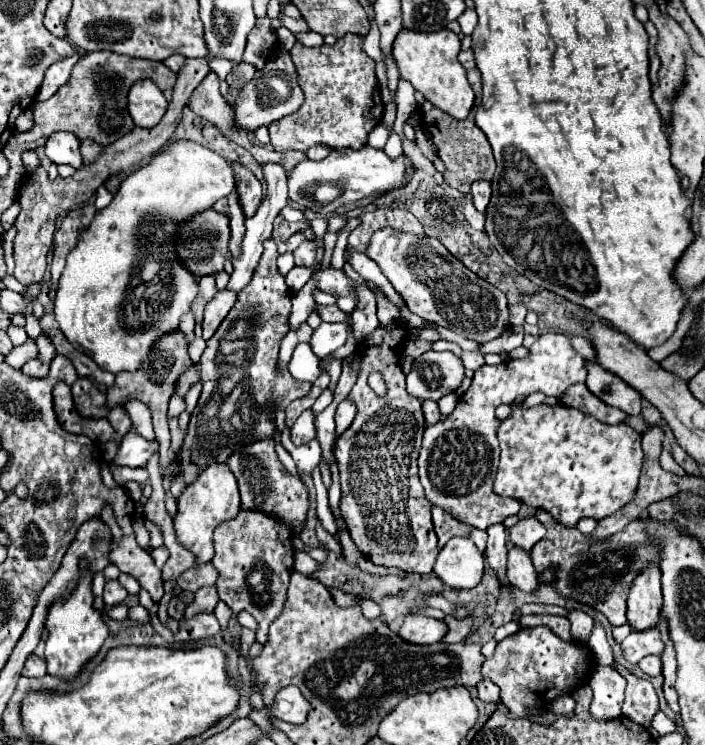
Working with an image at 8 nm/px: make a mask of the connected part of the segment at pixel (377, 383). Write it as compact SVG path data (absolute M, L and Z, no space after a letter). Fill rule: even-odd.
M371 373L369 375L369 387L379 395L379 397L385 397L387 395L387 385L385 385L385 379L381 373Z

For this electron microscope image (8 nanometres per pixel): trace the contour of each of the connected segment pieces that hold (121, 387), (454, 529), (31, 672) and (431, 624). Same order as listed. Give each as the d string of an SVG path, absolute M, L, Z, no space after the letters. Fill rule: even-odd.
M177 329L171 331L169 335L163 335L155 345L153 351L149 353L149 359L145 359L145 363L135 371L135 373L127 373L121 371L115 375L115 383L111 385L111 393L107 395L107 405L121 405L123 397L135 397L139 401L143 401L151 413L153 413L153 425L159 427L155 429L157 441L159 441L159 455L161 455L161 467L165 471L171 453L169 453L169 427L167 427L167 403L171 399L171 395L175 393L175 385L177 385L177 377L181 377L181 371L187 371L193 365L193 361L187 355L187 339L185 335Z
M433 505L431 513L433 513L433 525L435 525L437 539L439 539L439 547L443 547L451 537L467 537L477 545L477 549L481 553L485 553L485 543L487 543L485 531L479 531L475 527L469 527L457 519L453 519L447 511L443 511L437 505Z
M31 655L23 667L25 677L43 677L45 675L45 661L37 655Z
M425 615L405 617L403 625L397 631L397 635L401 635L401 639L405 639L405 643L417 643L417 645L437 643L445 633L447 633L445 623L425 617Z

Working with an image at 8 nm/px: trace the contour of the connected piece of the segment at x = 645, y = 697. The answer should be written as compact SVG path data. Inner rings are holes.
M621 669L621 673L623 673L625 679L627 679L623 715L625 715L627 719L643 725L645 729L649 729L653 715L659 711L657 693L655 693L651 681L639 679L639 677L631 675L631 673L627 673L625 669Z

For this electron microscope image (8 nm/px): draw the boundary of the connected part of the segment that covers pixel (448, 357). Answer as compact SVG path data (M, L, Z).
M427 351L415 359L413 369L407 375L407 391L419 401L439 401L443 395L459 389L463 373L465 369L457 355L449 351Z

